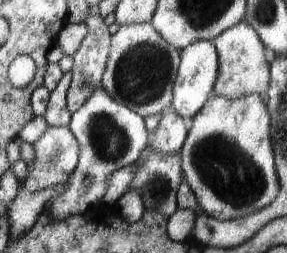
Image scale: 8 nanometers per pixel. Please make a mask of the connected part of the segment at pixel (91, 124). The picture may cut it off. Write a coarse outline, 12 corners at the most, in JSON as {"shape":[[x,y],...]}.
{"shape":[[102,87],[71,114],[78,166],[45,208],[101,203],[150,144],[145,119]]}

